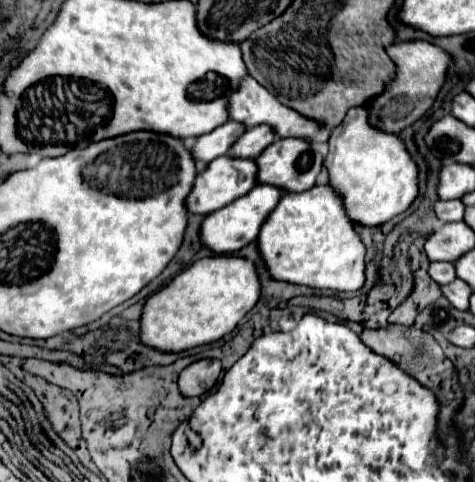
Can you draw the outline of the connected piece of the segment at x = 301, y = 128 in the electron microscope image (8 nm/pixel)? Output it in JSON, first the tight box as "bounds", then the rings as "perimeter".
{"bounds":[229,78,331,142],"perimeter":[[[245,78],[241,82],[239,90],[231,96],[229,116],[231,116],[231,120],[243,122],[247,128],[257,126],[257,124],[269,124],[281,138],[299,136],[299,138],[307,138],[311,142],[327,142],[327,138],[331,136],[327,126],[323,126],[319,120],[309,120],[309,118],[303,118],[303,114],[295,114],[295,110],[283,106],[271,92],[267,92],[261,84],[257,84],[255,78]]]}

